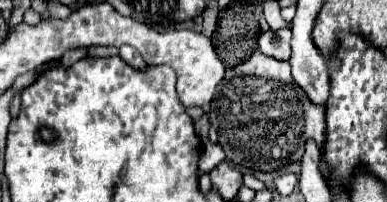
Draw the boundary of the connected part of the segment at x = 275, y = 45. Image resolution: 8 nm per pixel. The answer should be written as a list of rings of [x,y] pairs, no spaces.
[[[281,29],[281,31],[267,31],[259,37],[259,51],[265,55],[271,55],[279,61],[287,61],[291,55],[289,49],[289,39],[291,39],[291,31],[289,29]]]

